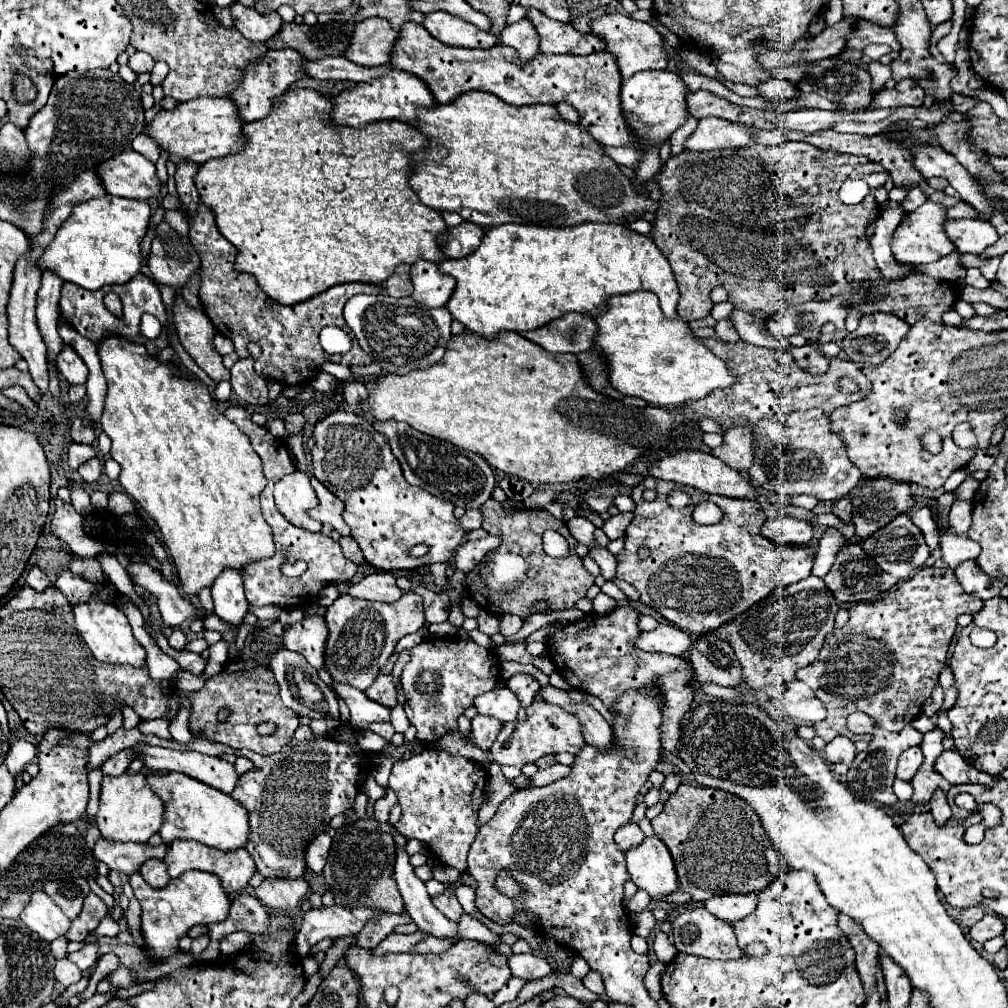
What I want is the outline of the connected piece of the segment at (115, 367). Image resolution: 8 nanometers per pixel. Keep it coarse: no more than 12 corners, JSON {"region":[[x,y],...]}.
{"region":[[144,344],[102,430],[184,594],[272,556],[250,438]]}

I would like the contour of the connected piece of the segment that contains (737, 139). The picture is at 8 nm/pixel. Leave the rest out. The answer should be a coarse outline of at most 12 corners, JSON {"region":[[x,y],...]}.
{"region":[[702,118],[686,148],[698,152],[748,148],[752,128]]}

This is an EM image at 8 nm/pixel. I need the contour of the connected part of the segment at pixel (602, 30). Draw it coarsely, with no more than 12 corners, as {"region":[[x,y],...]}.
{"region":[[626,14],[592,20],[622,78],[666,70],[664,38]]}

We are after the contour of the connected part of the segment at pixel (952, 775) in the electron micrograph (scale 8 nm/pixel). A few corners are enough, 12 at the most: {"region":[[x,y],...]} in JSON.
{"region":[[942,752],[934,770],[950,784],[994,786],[958,752]]}

